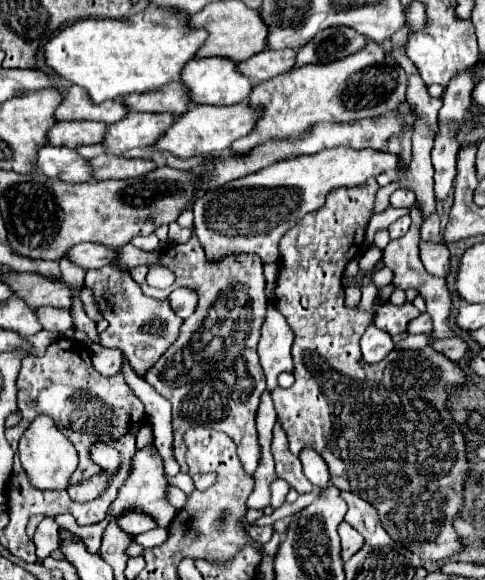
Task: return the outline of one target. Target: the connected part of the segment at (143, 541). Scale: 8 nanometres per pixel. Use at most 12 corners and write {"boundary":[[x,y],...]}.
{"boundary":[[169,528],[135,534],[133,542],[143,548],[163,544]]}

